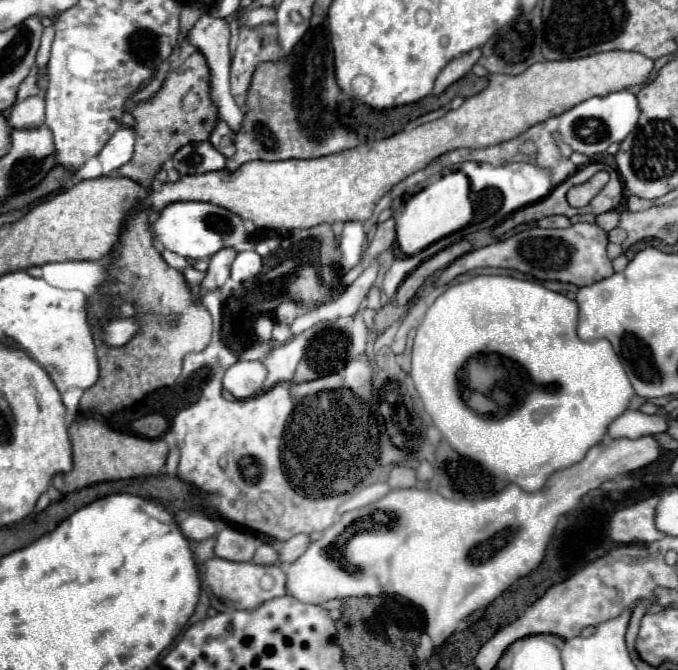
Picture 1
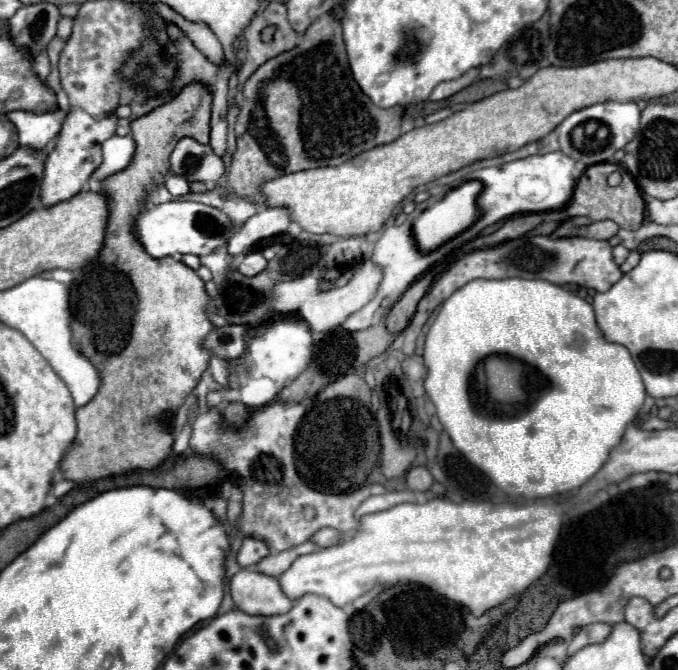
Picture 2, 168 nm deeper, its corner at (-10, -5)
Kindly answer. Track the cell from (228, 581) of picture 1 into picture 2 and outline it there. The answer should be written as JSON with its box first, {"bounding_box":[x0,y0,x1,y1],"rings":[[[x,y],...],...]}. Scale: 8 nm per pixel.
{"bounding_box":[230,568,292,616],"rings":[[[242,568],[230,578],[230,594],[238,610],[250,616],[276,616],[292,608],[278,578]]]}

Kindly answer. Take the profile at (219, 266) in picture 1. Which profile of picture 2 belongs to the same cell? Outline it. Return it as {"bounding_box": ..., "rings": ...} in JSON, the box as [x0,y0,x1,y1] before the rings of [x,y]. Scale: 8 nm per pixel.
{"bounding_box":[228,208,290,256],"rings":[[[266,208],[254,214],[234,236],[228,240],[228,254],[240,256],[252,250],[252,246],[264,236],[274,236],[286,232],[290,226],[288,212],[284,208]]]}

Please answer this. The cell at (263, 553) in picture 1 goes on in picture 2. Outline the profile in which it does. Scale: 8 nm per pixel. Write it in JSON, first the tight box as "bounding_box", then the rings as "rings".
{"bounding_box":[254,542,316,576],"rings":[[[304,542],[300,546],[294,546],[290,550],[284,550],[284,552],[274,552],[274,554],[268,554],[264,560],[260,560],[260,564],[254,566],[256,572],[262,572],[262,574],[268,574],[268,576],[280,576],[284,574],[290,564],[302,556],[302,554],[310,554],[314,552],[316,546],[312,542]]]}

